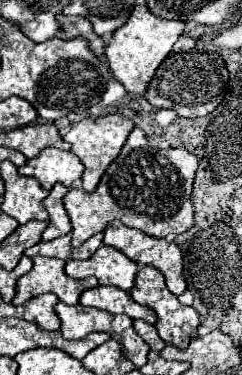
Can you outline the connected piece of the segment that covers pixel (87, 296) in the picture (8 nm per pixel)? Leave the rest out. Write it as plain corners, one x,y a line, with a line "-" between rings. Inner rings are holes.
99,285
95,289
87,289
85,293
81,293
79,303
85,307
103,309
103,311
113,313
113,315
123,313
123,315
129,315
131,319
143,319
151,325
157,321
153,309
135,303
127,291
121,291
117,287
101,287

